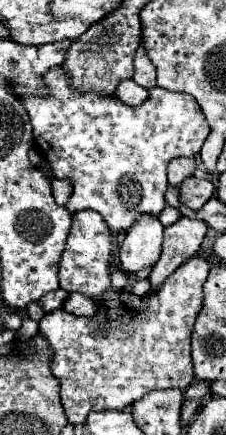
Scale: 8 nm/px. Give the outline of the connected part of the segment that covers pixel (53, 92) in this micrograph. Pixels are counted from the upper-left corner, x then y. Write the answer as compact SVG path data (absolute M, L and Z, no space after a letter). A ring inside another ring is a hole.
M53 67L45 75L45 89L49 97L25 97L21 99L35 133L35 145L41 155L49 161L57 177L67 177L73 181L73 195L67 201L69 213L73 205L87 205L97 211L113 233L127 233L141 213L159 217L165 209L167 165L173 157L193 157L199 153L205 137L209 135L209 125L201 117L201 107L193 97L185 93L171 93L161 87L149 89L149 99L137 109L117 101L117 97L101 97L97 93L81 93L67 83L67 75L61 67Z

